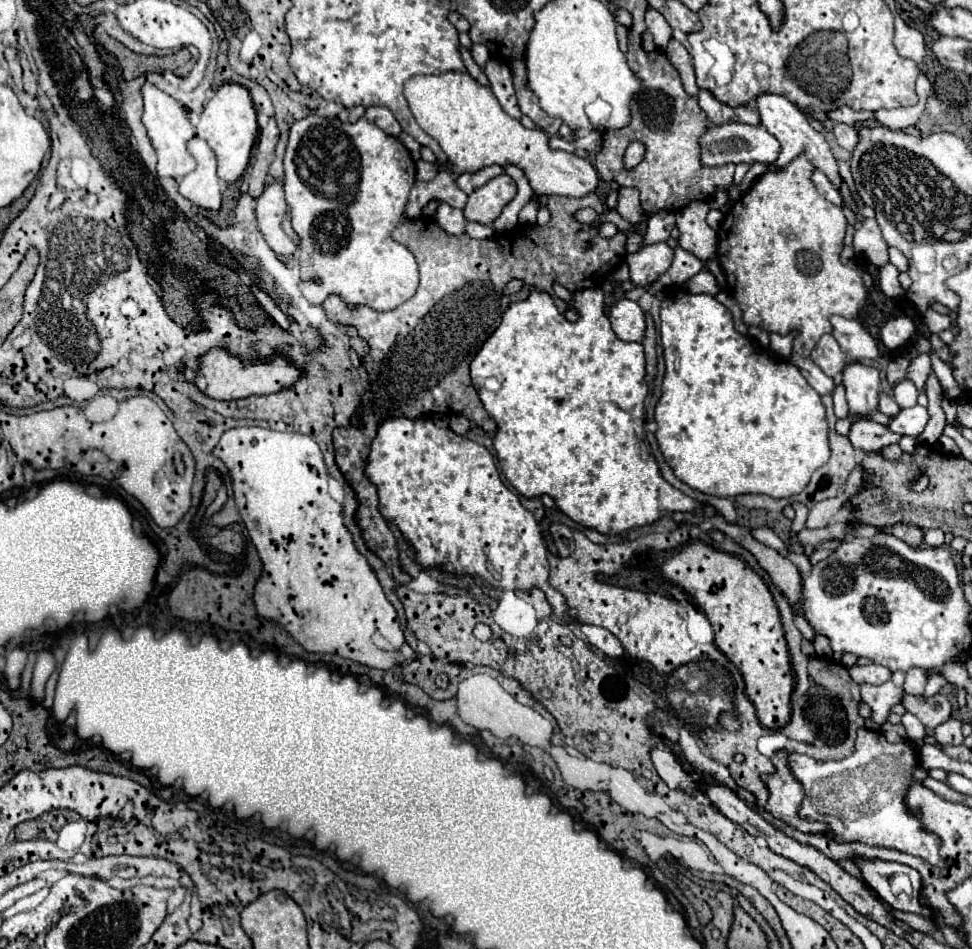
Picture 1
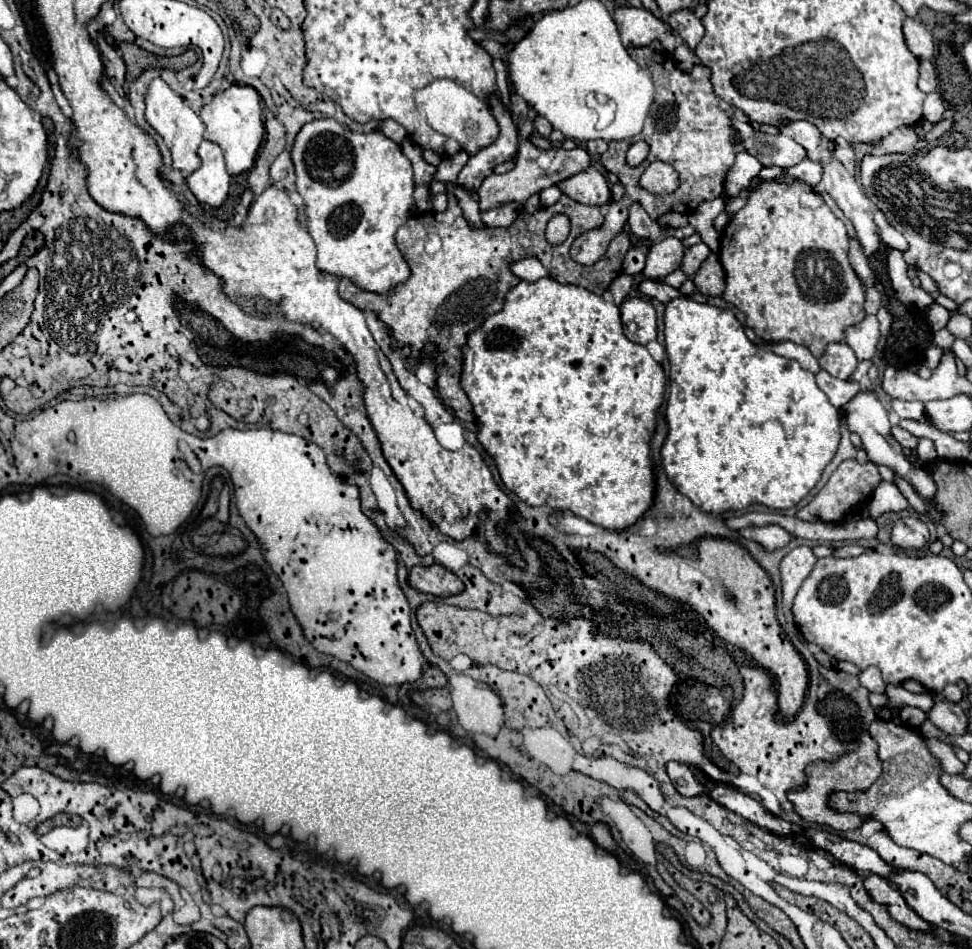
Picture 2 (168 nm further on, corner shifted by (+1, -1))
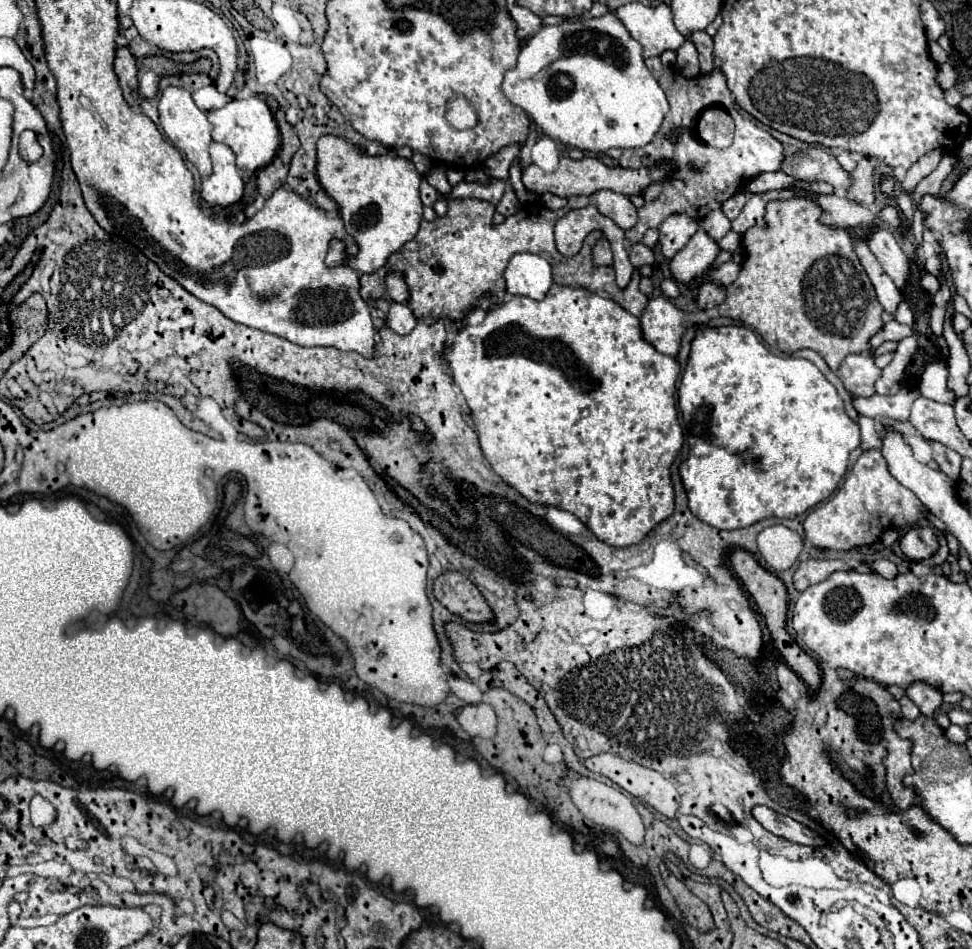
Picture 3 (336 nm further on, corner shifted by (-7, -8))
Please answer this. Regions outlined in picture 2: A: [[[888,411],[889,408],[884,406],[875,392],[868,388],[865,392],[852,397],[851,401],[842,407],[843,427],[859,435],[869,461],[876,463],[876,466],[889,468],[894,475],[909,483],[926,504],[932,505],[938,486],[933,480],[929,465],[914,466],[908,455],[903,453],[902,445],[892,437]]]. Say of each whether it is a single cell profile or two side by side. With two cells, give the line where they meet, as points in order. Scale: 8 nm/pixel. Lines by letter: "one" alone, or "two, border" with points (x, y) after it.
A: one

